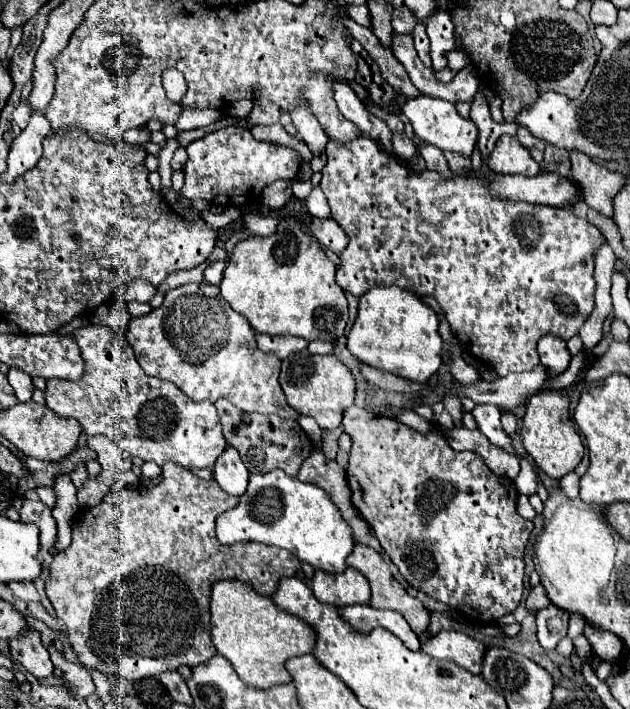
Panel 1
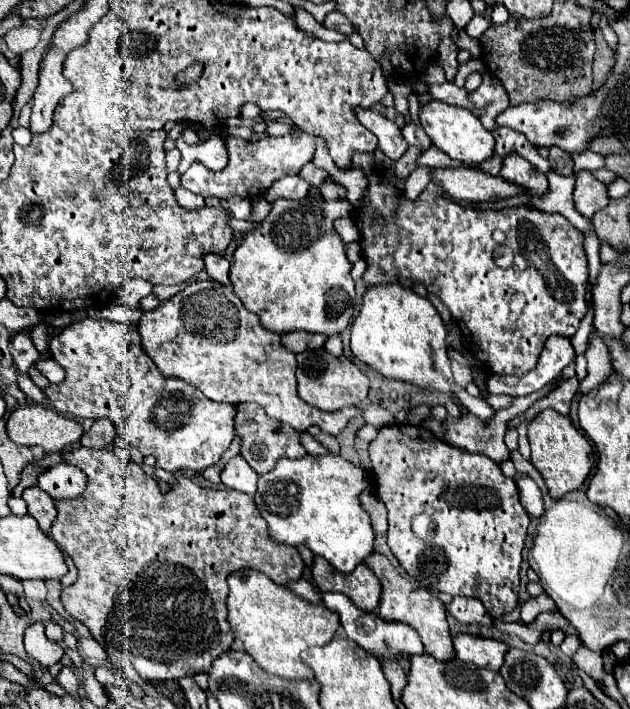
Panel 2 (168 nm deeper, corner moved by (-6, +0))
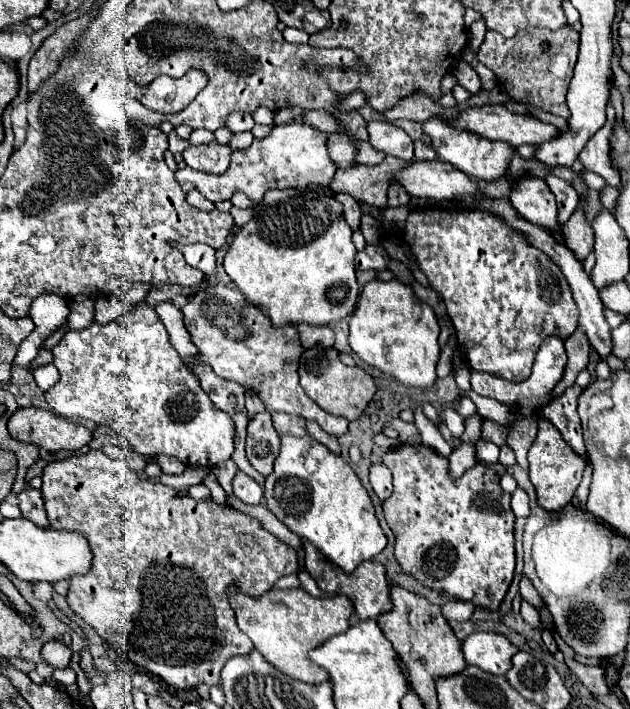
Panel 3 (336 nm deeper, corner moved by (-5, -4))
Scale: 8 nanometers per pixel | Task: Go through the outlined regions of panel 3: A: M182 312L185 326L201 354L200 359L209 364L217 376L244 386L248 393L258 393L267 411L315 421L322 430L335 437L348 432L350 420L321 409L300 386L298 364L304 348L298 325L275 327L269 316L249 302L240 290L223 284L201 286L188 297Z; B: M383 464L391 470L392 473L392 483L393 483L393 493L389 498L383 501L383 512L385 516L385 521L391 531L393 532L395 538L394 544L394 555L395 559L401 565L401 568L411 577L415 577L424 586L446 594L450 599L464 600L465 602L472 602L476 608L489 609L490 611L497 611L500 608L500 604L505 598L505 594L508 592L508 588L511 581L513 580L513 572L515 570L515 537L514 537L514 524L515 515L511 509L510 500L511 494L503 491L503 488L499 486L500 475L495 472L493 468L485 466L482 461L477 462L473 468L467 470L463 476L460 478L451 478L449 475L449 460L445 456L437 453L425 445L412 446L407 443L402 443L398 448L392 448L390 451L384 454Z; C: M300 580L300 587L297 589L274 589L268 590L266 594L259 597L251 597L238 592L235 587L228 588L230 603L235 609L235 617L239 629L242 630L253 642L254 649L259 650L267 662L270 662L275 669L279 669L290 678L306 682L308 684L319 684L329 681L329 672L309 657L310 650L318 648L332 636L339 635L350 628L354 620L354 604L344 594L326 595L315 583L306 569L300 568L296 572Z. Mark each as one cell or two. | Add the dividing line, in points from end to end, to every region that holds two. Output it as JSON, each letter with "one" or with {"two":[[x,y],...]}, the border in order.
{"A":"one","B":"one","C":{"two":[[300,587],[314,597],[321,597],[325,594]]}}

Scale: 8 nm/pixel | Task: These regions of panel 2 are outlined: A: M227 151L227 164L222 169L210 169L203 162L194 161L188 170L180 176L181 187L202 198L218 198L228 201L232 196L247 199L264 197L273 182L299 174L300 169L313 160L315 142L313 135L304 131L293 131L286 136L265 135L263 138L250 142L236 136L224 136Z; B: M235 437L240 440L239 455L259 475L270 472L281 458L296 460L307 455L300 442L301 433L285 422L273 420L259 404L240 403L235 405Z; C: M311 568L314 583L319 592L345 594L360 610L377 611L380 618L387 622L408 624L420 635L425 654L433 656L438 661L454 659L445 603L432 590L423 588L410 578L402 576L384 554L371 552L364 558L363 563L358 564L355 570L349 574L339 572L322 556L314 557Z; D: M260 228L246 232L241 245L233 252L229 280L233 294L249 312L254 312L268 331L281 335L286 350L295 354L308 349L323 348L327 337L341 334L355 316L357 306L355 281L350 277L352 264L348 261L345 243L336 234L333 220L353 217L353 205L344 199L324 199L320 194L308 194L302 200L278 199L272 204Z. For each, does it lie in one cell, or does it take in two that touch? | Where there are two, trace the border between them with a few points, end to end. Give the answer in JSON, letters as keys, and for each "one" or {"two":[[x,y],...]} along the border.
{"A":"one","B":"one","C":{"two":[[363,562],[377,578],[380,585],[380,597],[376,610]]},"D":{"two":[[281,335],[288,331],[305,330],[316,332],[326,337]]}}

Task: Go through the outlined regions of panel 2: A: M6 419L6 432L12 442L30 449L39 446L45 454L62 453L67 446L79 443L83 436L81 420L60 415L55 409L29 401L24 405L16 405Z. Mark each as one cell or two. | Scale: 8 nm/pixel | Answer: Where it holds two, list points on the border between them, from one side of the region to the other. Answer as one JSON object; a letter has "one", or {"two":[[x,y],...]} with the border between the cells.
{"A":"one"}

